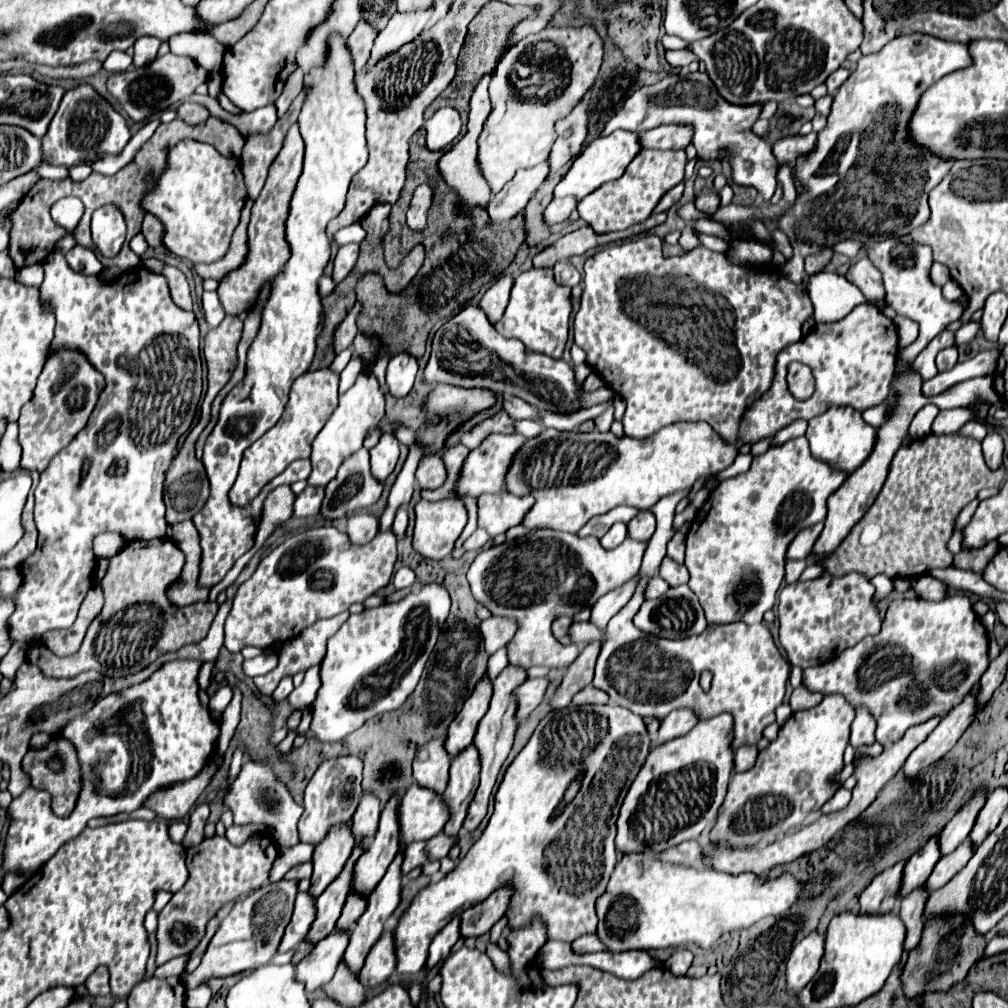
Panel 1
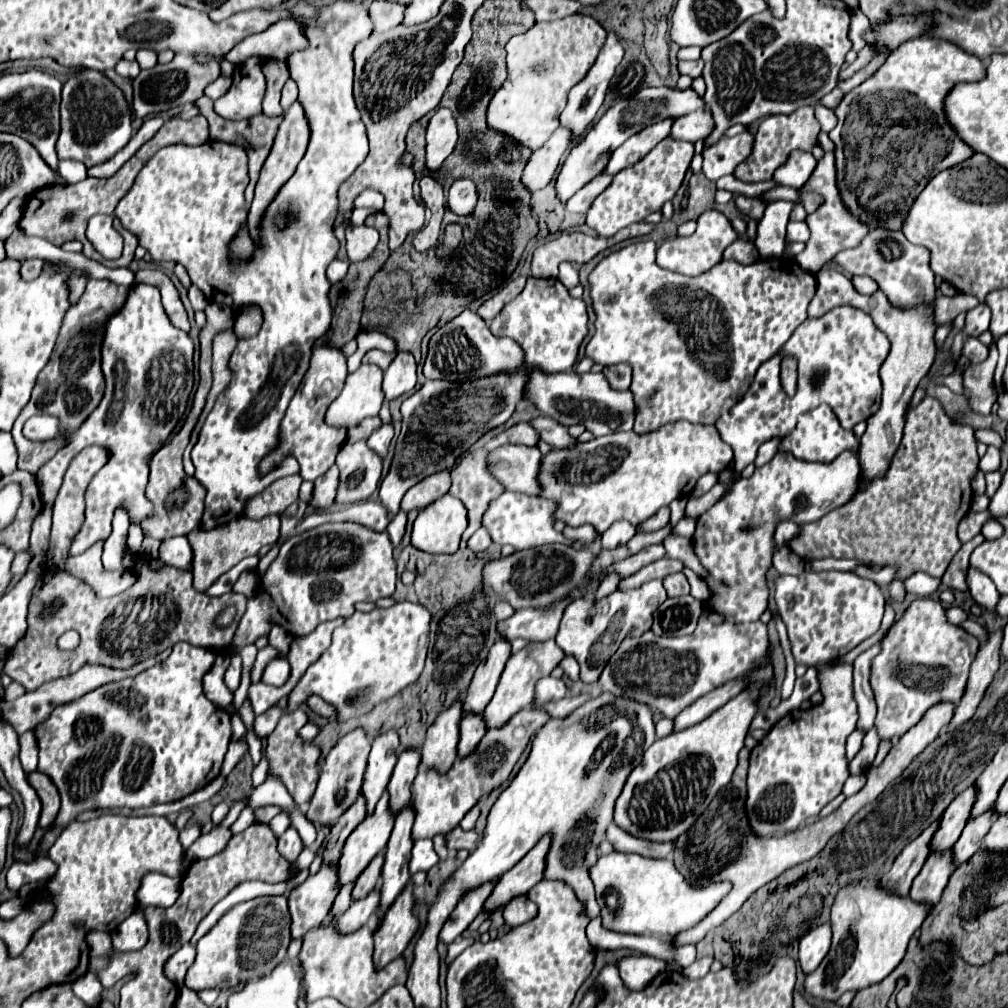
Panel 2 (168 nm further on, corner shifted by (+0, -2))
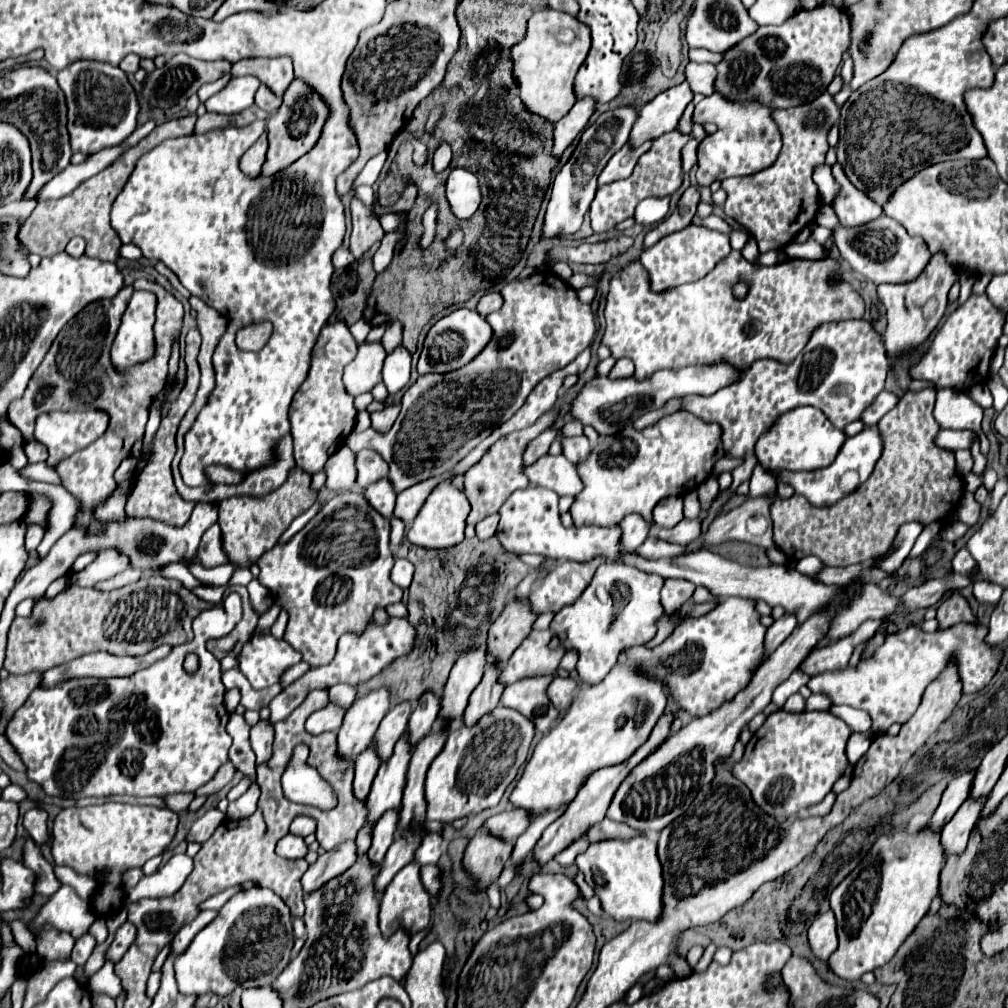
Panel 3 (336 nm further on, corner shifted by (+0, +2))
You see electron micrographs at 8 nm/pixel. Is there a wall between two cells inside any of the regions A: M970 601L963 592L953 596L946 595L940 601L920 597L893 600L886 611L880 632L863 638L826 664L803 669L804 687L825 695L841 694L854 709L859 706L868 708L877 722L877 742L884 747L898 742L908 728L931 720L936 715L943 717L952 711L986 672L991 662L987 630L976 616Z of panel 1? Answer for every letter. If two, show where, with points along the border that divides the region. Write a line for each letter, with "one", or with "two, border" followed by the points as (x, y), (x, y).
A: one

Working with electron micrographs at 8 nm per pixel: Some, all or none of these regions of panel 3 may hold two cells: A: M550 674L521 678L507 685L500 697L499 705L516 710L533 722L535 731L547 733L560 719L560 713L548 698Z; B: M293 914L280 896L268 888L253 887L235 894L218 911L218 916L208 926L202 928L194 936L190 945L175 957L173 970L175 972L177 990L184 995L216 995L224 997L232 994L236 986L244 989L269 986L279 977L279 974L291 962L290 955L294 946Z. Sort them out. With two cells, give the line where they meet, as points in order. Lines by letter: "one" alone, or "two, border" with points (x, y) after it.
A: one
B: one

